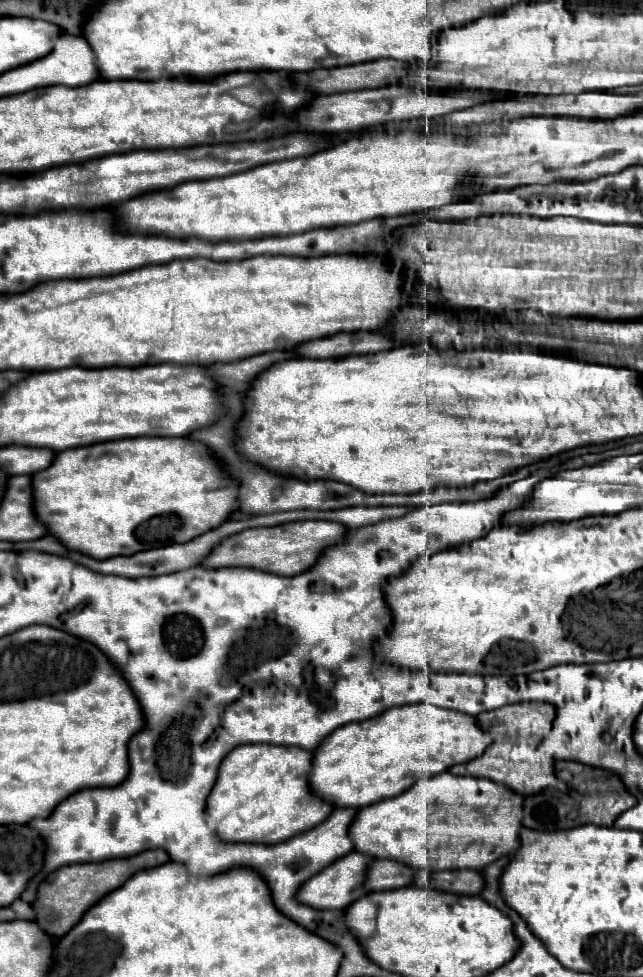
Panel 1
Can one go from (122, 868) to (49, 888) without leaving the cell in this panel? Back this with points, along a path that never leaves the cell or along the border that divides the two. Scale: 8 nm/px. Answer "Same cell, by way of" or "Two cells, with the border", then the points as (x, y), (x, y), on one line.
Same cell, by way of (51, 890)

